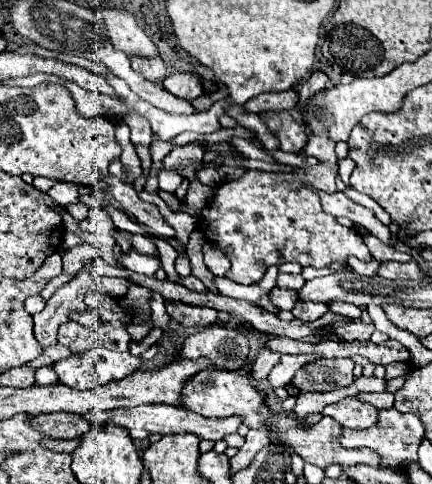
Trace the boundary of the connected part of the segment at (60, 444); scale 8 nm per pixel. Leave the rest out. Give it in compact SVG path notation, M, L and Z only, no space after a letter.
M70 439L70 441L48 441L48 447L54 451L68 451L72 453L78 447L80 439Z

